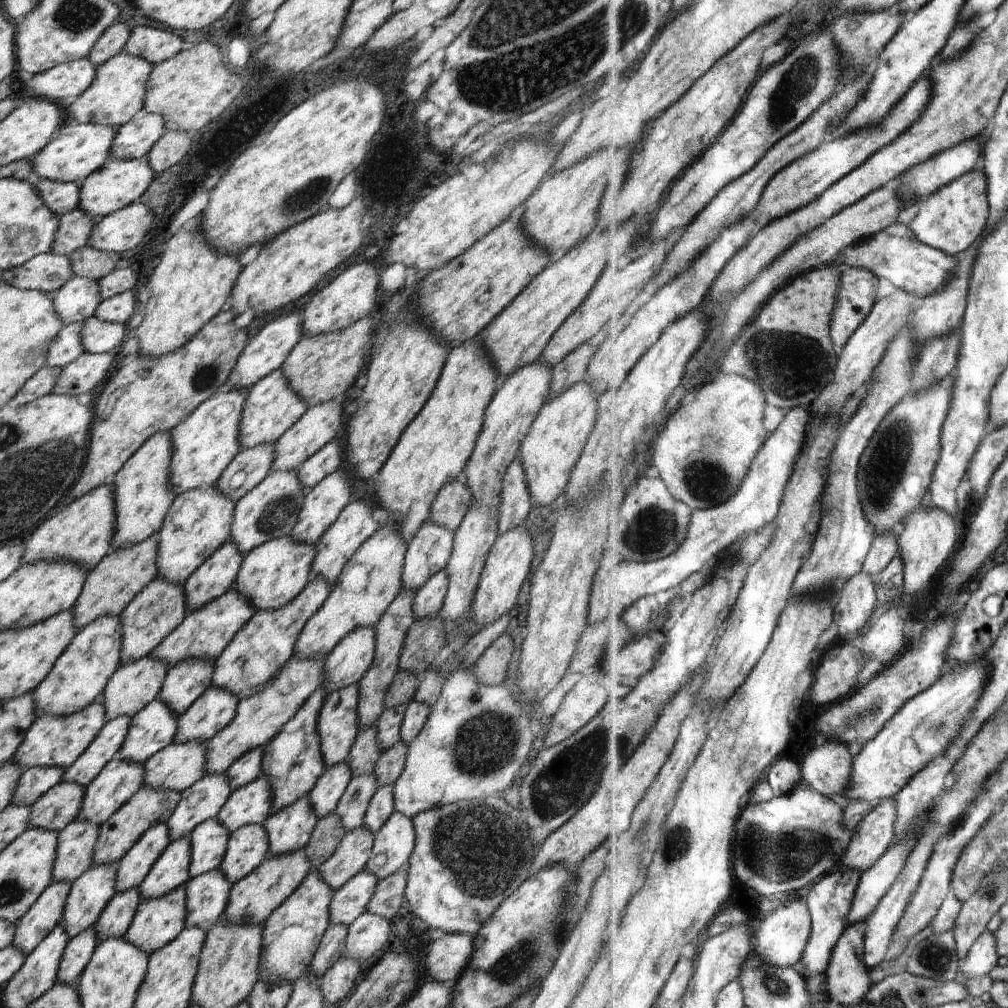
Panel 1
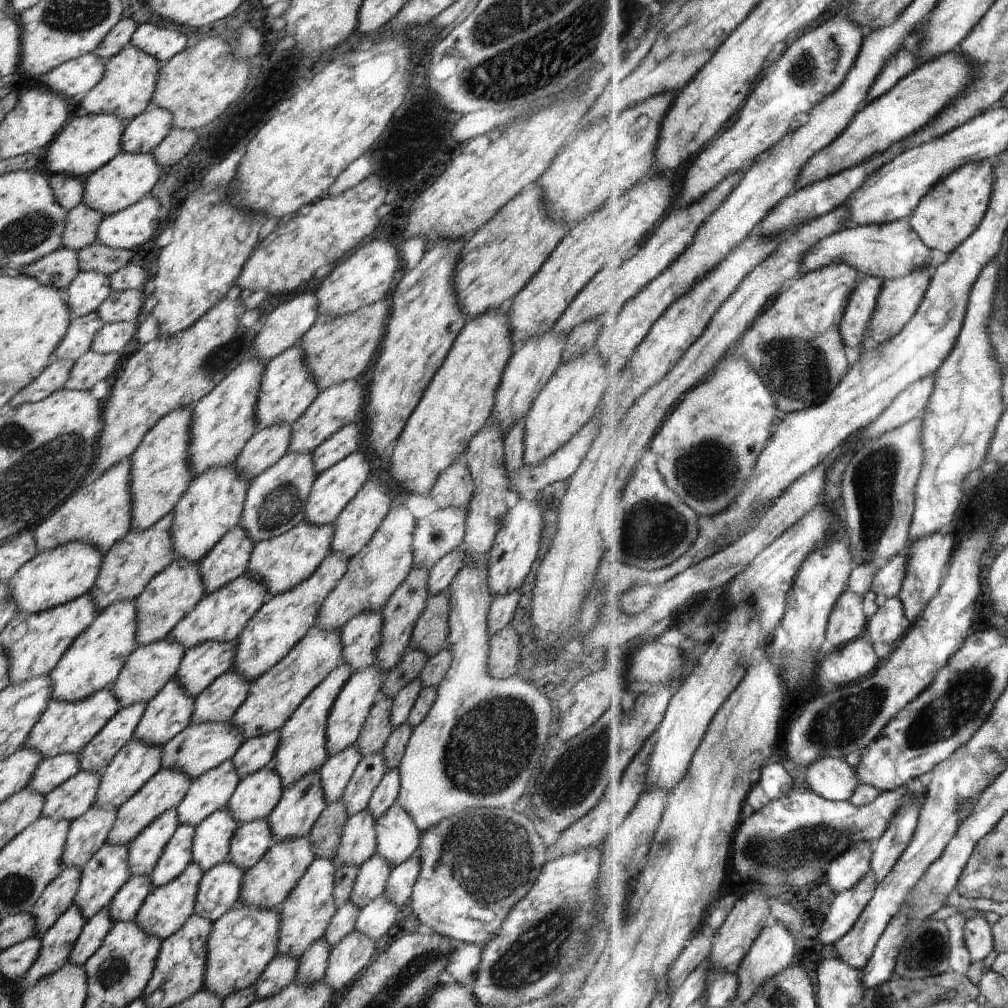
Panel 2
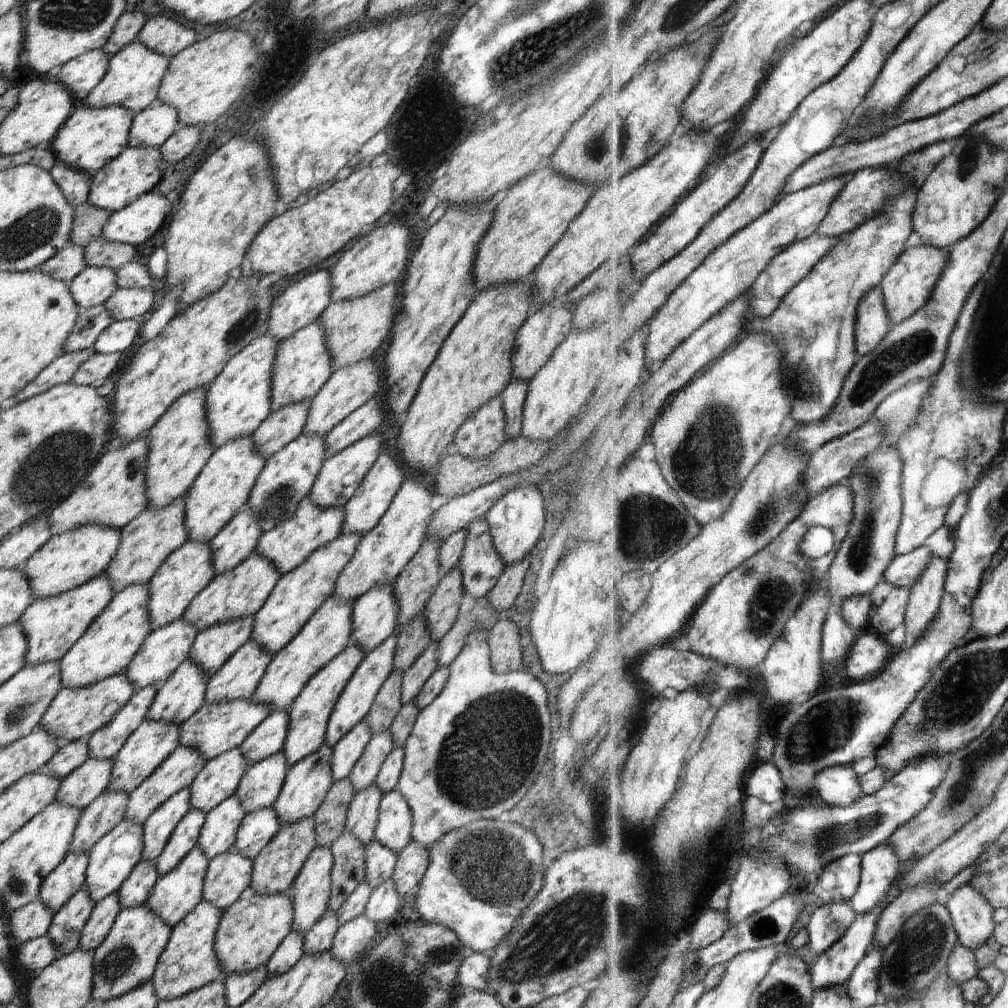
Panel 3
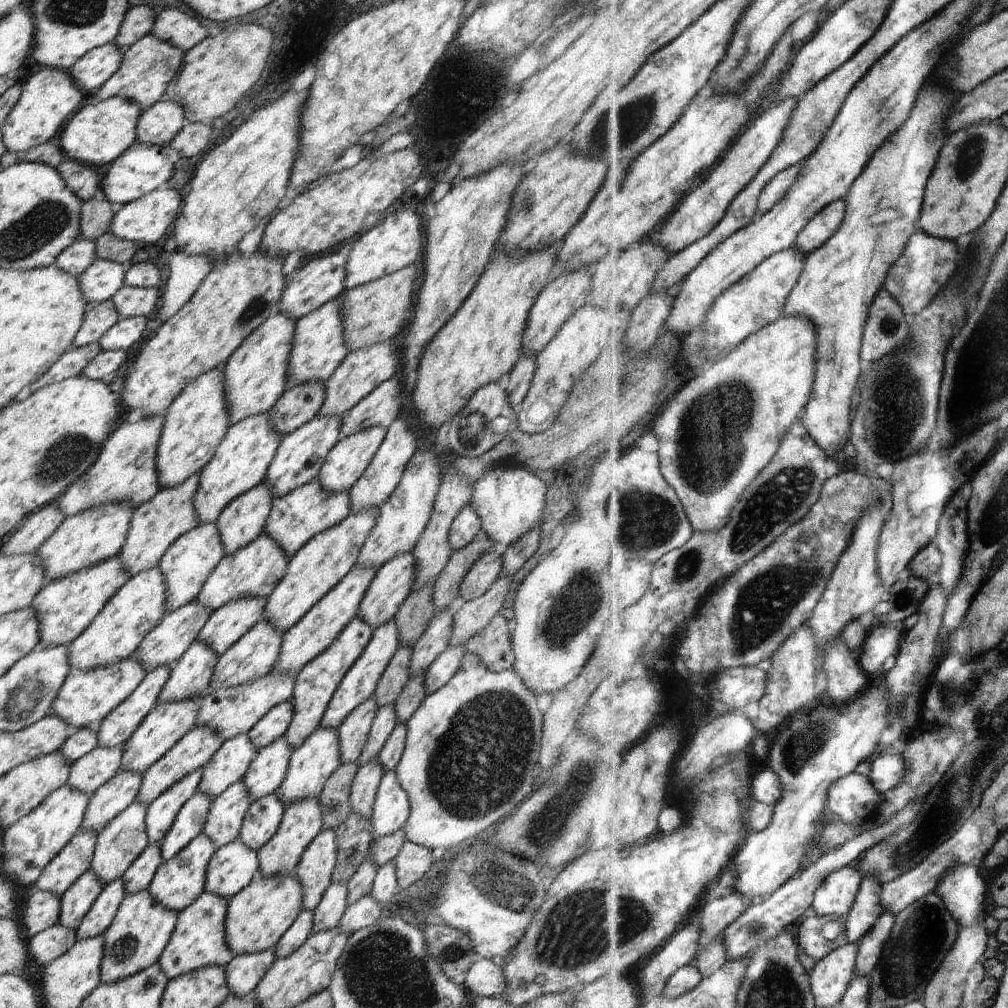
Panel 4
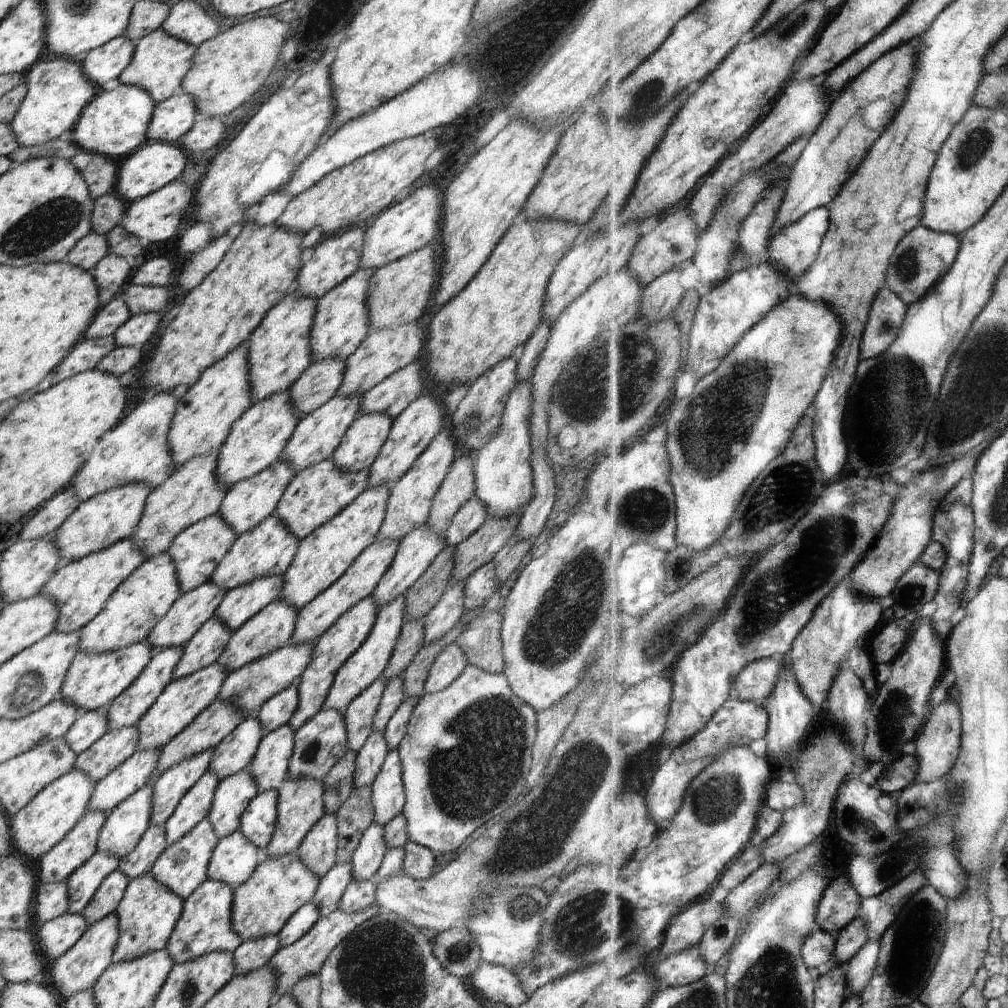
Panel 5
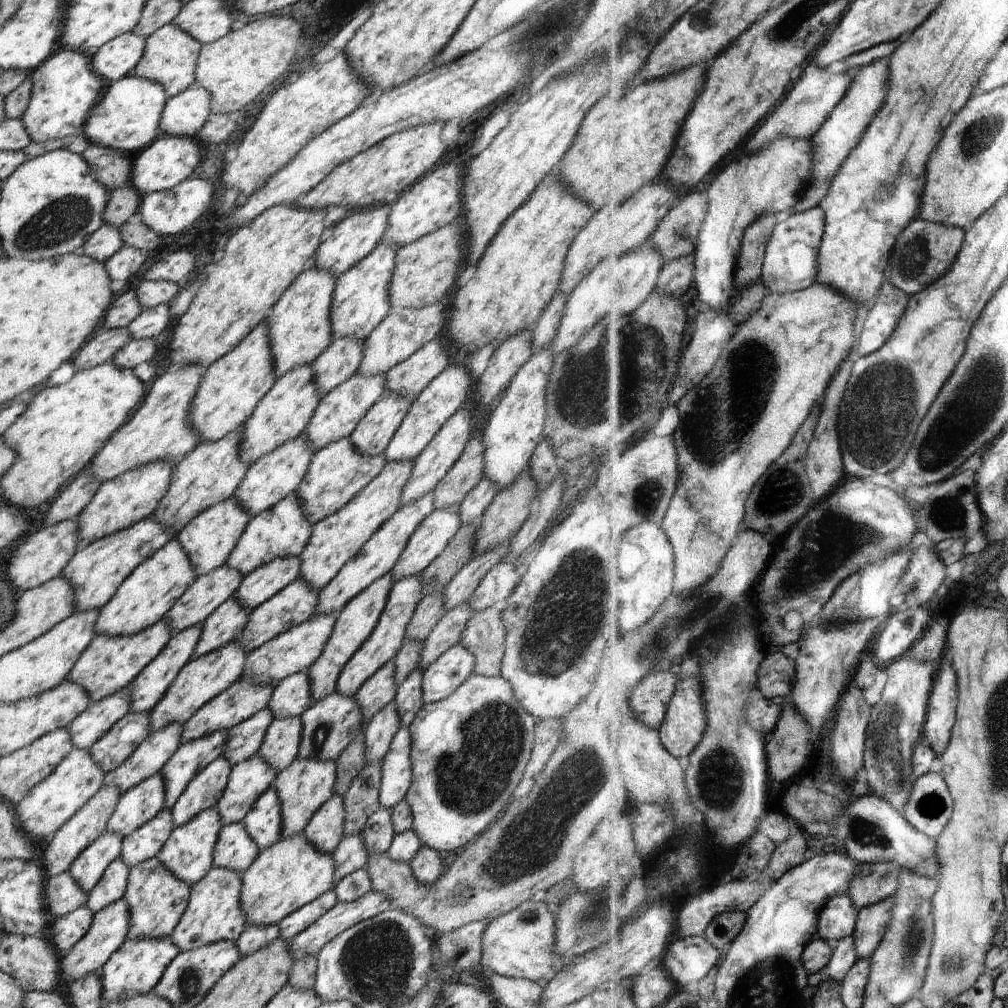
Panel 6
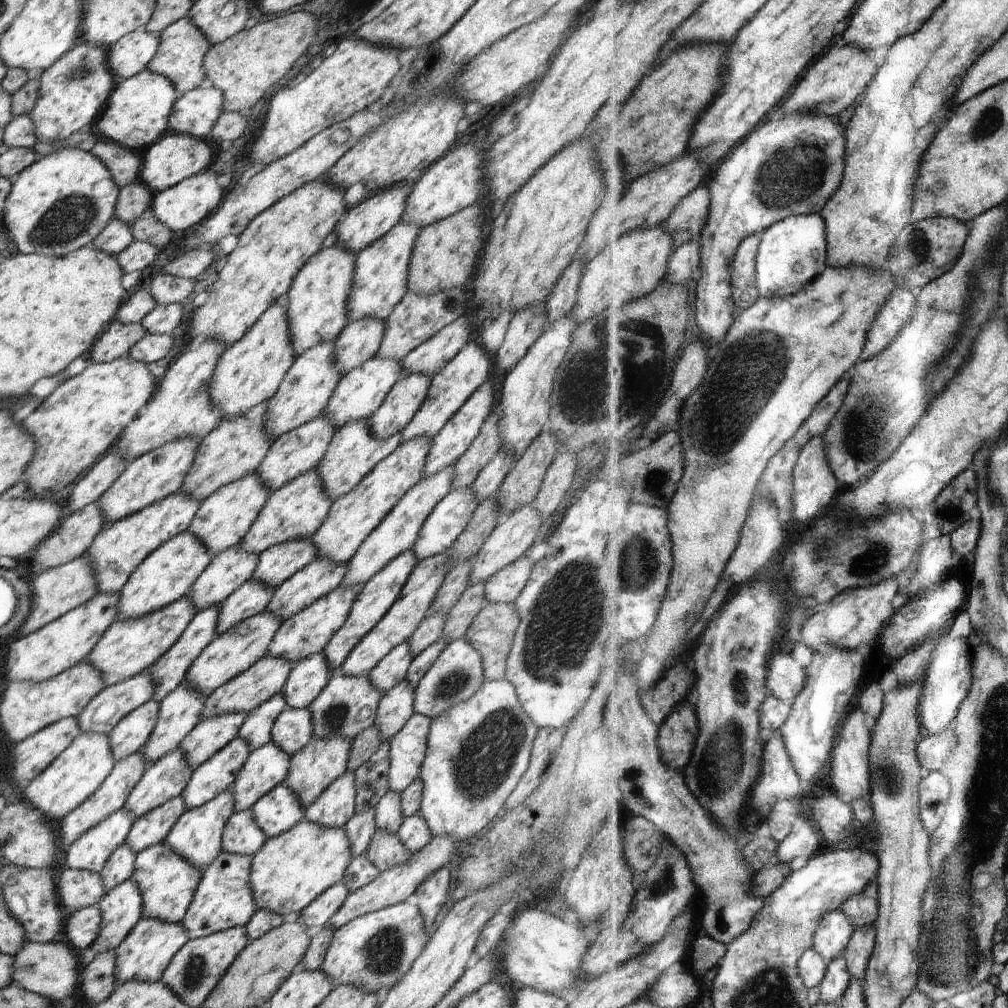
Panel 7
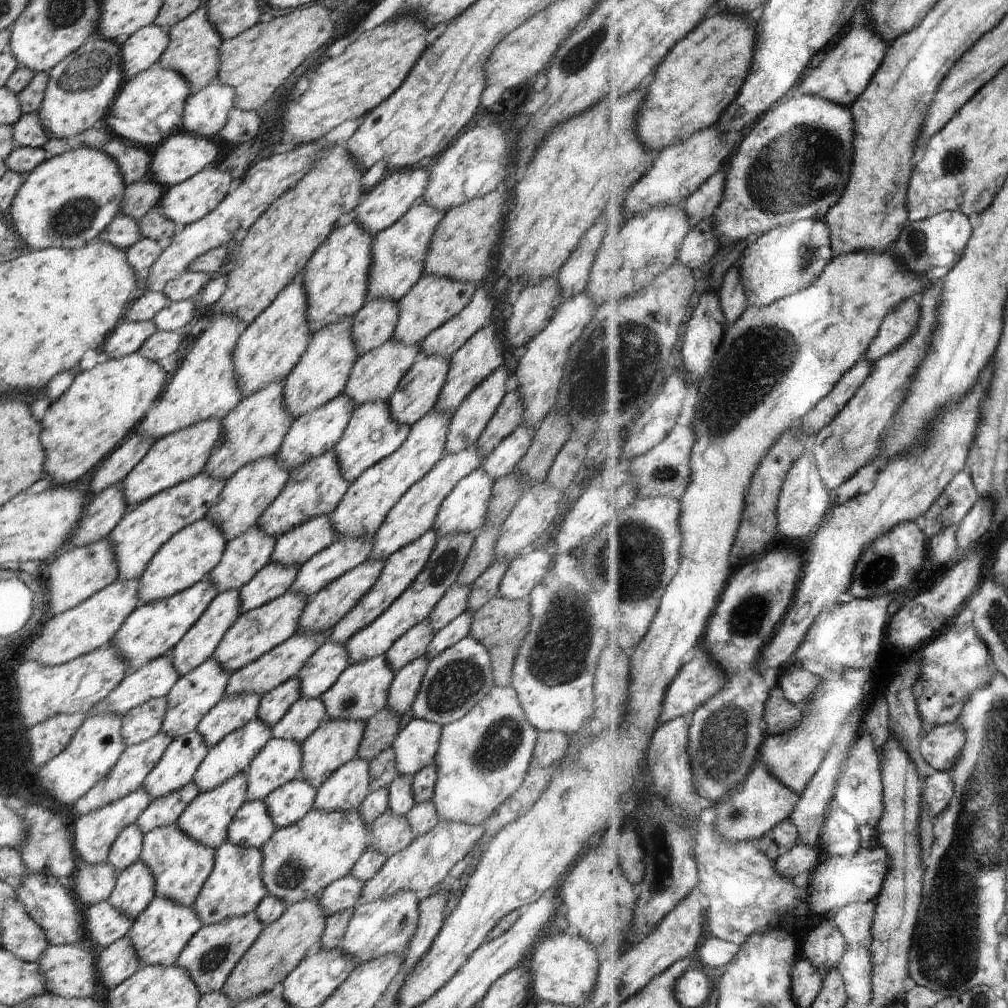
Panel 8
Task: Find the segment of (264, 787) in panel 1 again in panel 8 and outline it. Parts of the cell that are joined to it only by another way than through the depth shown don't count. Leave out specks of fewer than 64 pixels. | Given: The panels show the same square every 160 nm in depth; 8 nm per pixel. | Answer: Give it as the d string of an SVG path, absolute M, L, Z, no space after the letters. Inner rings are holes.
M300 697L271 728L271 738L304 742L326 719L326 709L320 698Z

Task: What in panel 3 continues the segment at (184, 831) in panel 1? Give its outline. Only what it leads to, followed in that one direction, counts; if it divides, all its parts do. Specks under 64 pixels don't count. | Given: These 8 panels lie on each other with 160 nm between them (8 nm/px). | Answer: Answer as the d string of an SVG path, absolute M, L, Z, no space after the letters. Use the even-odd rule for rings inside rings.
M239 748L206 761L206 766L190 786L190 807L208 813L236 790L250 764Z

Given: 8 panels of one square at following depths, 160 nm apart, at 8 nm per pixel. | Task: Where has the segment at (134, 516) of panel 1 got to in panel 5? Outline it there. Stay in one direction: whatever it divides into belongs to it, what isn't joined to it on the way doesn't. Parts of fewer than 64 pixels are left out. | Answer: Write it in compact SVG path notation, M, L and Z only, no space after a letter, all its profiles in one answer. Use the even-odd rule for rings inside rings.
M248 338L248 340L246 340L246 344L241 344L240 346L237 346L234 351L230 352L230 354L227 354L223 359L220 359L218 362L215 362L212 366L210 366L210 368L207 368L206 370L203 370L202 374L200 375L200 378L197 380L197 382L194 383L186 391L184 396L182 396L179 399L179 401L177 402L177 405L175 406L175 411L174 411L174 414L173 414L173 417L172 417L172 420L171 420L171 423L170 423L170 428L169 428L169 431L168 431L168 434L167 434L167 443L168 443L168 446L169 446L169 451L171 452L171 457L172 457L173 463L174 463L174 466L176 468L181 467L182 465L186 465L187 462L189 460L192 460L192 458L194 458L194 457L204 456L204 455L212 453L216 449L220 449L221 446L224 444L224 441L227 439L227 436L229 435L231 426L245 413L245 410L252 404L251 394L249 393L249 380L248 380L248 369L247 369L247 342L248 341L249 341L249 338Z

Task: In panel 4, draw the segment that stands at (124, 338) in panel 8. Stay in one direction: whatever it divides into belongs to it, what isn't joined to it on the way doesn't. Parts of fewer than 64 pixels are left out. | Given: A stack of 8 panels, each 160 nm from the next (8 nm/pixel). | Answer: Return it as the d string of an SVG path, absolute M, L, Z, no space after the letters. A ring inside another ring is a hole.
M90 343L78 348L69 348L36 382L22 388L16 401L26 400L42 387L53 385L70 377L78 376L82 369L101 351L99 343Z

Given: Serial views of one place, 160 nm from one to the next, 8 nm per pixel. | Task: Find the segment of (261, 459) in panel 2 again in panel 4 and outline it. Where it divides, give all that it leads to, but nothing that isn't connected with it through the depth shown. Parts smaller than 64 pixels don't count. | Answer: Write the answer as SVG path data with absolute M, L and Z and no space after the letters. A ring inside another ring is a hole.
M315 382L284 391L267 412L268 422L279 435L285 437L318 416L325 394L323 383Z

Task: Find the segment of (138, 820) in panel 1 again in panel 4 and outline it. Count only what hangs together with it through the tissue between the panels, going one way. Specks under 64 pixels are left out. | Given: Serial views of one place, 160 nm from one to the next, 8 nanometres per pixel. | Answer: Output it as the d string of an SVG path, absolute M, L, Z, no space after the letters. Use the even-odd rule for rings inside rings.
M194 727L188 731L160 760L157 760L142 775L142 782L136 797L136 801L148 806L154 802L163 792L174 786L179 780L190 773L203 767L222 744L219 736L207 727Z

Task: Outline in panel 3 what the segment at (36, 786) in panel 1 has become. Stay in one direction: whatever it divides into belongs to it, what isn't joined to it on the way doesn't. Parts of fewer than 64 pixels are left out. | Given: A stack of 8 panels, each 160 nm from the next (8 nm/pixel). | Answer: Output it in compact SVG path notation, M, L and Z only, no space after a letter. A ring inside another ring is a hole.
M78 741L63 743L57 754L54 754L54 757L41 768L46 774L60 778L62 781L72 770L82 766L88 758L88 746L86 744Z

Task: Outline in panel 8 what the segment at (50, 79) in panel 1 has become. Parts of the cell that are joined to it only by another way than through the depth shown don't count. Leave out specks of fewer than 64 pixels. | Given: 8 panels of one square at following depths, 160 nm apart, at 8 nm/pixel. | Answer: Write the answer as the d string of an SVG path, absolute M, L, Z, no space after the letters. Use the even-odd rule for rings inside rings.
M152 23L120 41L120 56L126 78L157 66L160 55L169 46L169 33Z

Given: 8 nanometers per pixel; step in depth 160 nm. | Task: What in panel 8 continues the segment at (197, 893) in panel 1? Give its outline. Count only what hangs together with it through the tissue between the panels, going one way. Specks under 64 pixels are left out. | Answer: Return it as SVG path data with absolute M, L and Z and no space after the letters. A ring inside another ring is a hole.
M264 801L244 802L229 824L227 840L238 846L260 849L276 829Z

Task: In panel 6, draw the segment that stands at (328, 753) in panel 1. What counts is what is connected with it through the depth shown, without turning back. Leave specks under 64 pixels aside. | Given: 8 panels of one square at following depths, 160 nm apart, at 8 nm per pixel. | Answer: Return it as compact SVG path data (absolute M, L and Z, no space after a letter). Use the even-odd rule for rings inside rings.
M419 574L394 583L390 589L386 606L366 642L354 653L343 666L336 683L336 691L345 697L353 697L358 689L389 660L393 660L405 641L406 626L410 622L414 609L422 598L422 585Z

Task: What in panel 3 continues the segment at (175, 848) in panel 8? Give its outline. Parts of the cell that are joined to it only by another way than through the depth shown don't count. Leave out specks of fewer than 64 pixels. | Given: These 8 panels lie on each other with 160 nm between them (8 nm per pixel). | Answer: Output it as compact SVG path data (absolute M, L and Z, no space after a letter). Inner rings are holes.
M146 904L121 908L107 938L94 951L92 999L112 1000L153 979L155 967L171 932L171 927Z

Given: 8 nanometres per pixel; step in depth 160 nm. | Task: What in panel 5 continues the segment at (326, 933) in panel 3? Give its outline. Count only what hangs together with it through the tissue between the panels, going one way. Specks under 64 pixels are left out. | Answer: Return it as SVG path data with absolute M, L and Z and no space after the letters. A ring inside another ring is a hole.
M337 863L319 880L311 902L322 910L321 917L328 916L338 909L338 903L353 879L351 872L351 863Z

